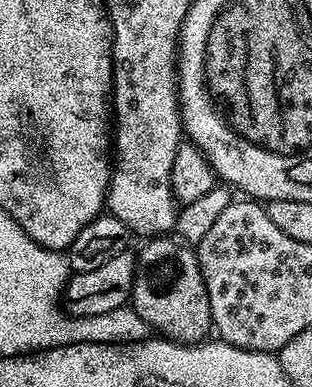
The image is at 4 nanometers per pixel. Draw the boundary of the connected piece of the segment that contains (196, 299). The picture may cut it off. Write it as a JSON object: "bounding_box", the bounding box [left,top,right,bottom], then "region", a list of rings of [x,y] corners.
{"bounding_box":[129,237,212,345],"region":[[[151,237],[143,248],[138,248],[135,264],[135,280],[129,300],[130,306],[151,327],[156,327],[160,336],[173,339],[177,343],[190,345],[204,342],[212,334],[211,310],[209,309],[209,293],[205,289],[205,281],[201,277],[201,265],[196,248],[178,237]]]}

